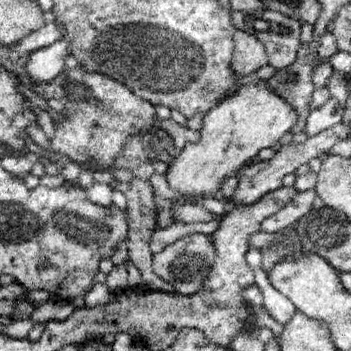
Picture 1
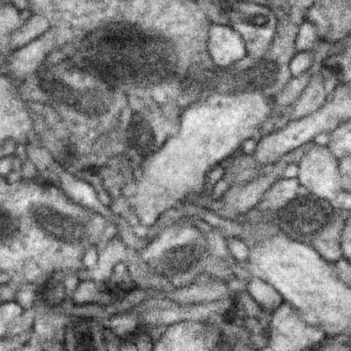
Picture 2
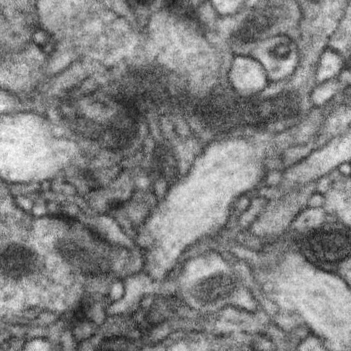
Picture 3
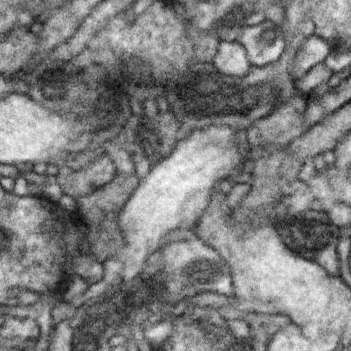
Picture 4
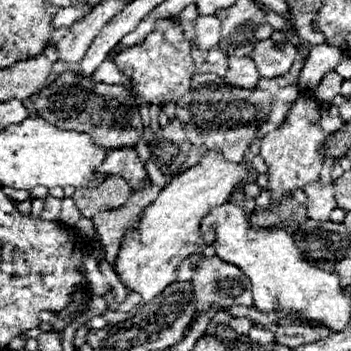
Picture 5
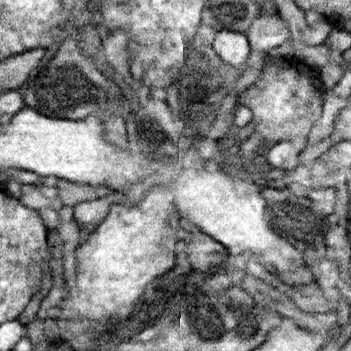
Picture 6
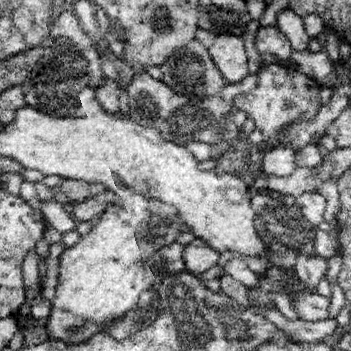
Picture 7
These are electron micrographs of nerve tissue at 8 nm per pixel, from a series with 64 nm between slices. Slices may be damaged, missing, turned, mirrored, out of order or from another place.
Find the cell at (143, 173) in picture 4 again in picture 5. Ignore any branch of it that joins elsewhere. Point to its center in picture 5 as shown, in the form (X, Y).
(158, 178)

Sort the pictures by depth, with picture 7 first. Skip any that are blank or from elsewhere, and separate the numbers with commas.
7, 6, 5, 4, 3, 2, 1

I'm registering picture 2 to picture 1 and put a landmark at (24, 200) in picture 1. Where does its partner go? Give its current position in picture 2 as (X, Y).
(8, 202)

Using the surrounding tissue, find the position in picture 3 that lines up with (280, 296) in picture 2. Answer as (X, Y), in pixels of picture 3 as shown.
(307, 326)

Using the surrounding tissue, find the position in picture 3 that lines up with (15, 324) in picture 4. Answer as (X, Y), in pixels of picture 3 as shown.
(37, 344)

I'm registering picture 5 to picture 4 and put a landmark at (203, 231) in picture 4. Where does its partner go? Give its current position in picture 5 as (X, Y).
(222, 246)

